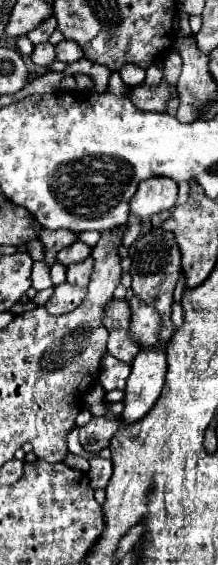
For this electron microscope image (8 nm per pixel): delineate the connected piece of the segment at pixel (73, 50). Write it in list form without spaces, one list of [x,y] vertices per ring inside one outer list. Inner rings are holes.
[[[60,41],[56,45],[56,59],[62,61],[62,63],[74,63],[78,59],[82,59],[84,53],[82,53],[82,47],[76,43],[76,41]]]

